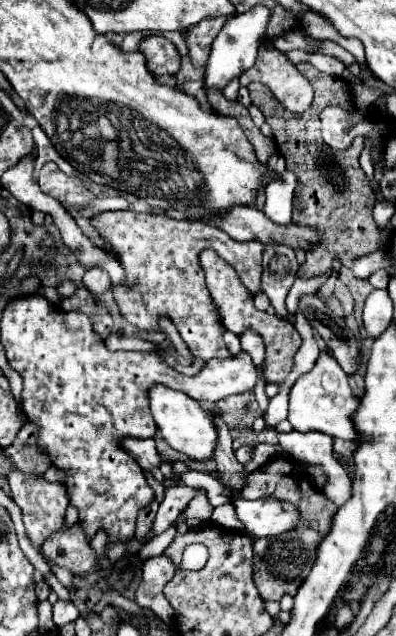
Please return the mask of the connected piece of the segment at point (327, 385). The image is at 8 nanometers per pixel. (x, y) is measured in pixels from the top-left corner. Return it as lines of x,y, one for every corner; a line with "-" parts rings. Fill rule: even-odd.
319,353
315,367
301,375
289,393
289,421
299,431
321,431
331,437
341,437
345,441
359,441
359,433
351,421
359,407
359,399
349,387
349,379
339,367
339,363
329,353

